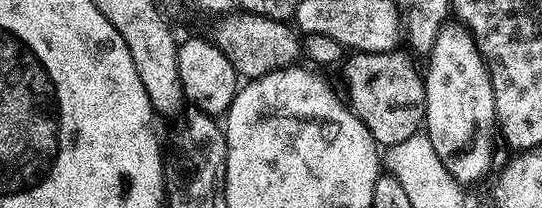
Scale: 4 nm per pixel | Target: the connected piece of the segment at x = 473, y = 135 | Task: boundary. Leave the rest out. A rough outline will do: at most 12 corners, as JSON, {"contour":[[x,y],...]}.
{"contour":[[462,23],[426,54],[425,135],[463,187],[489,165],[490,71]]}

